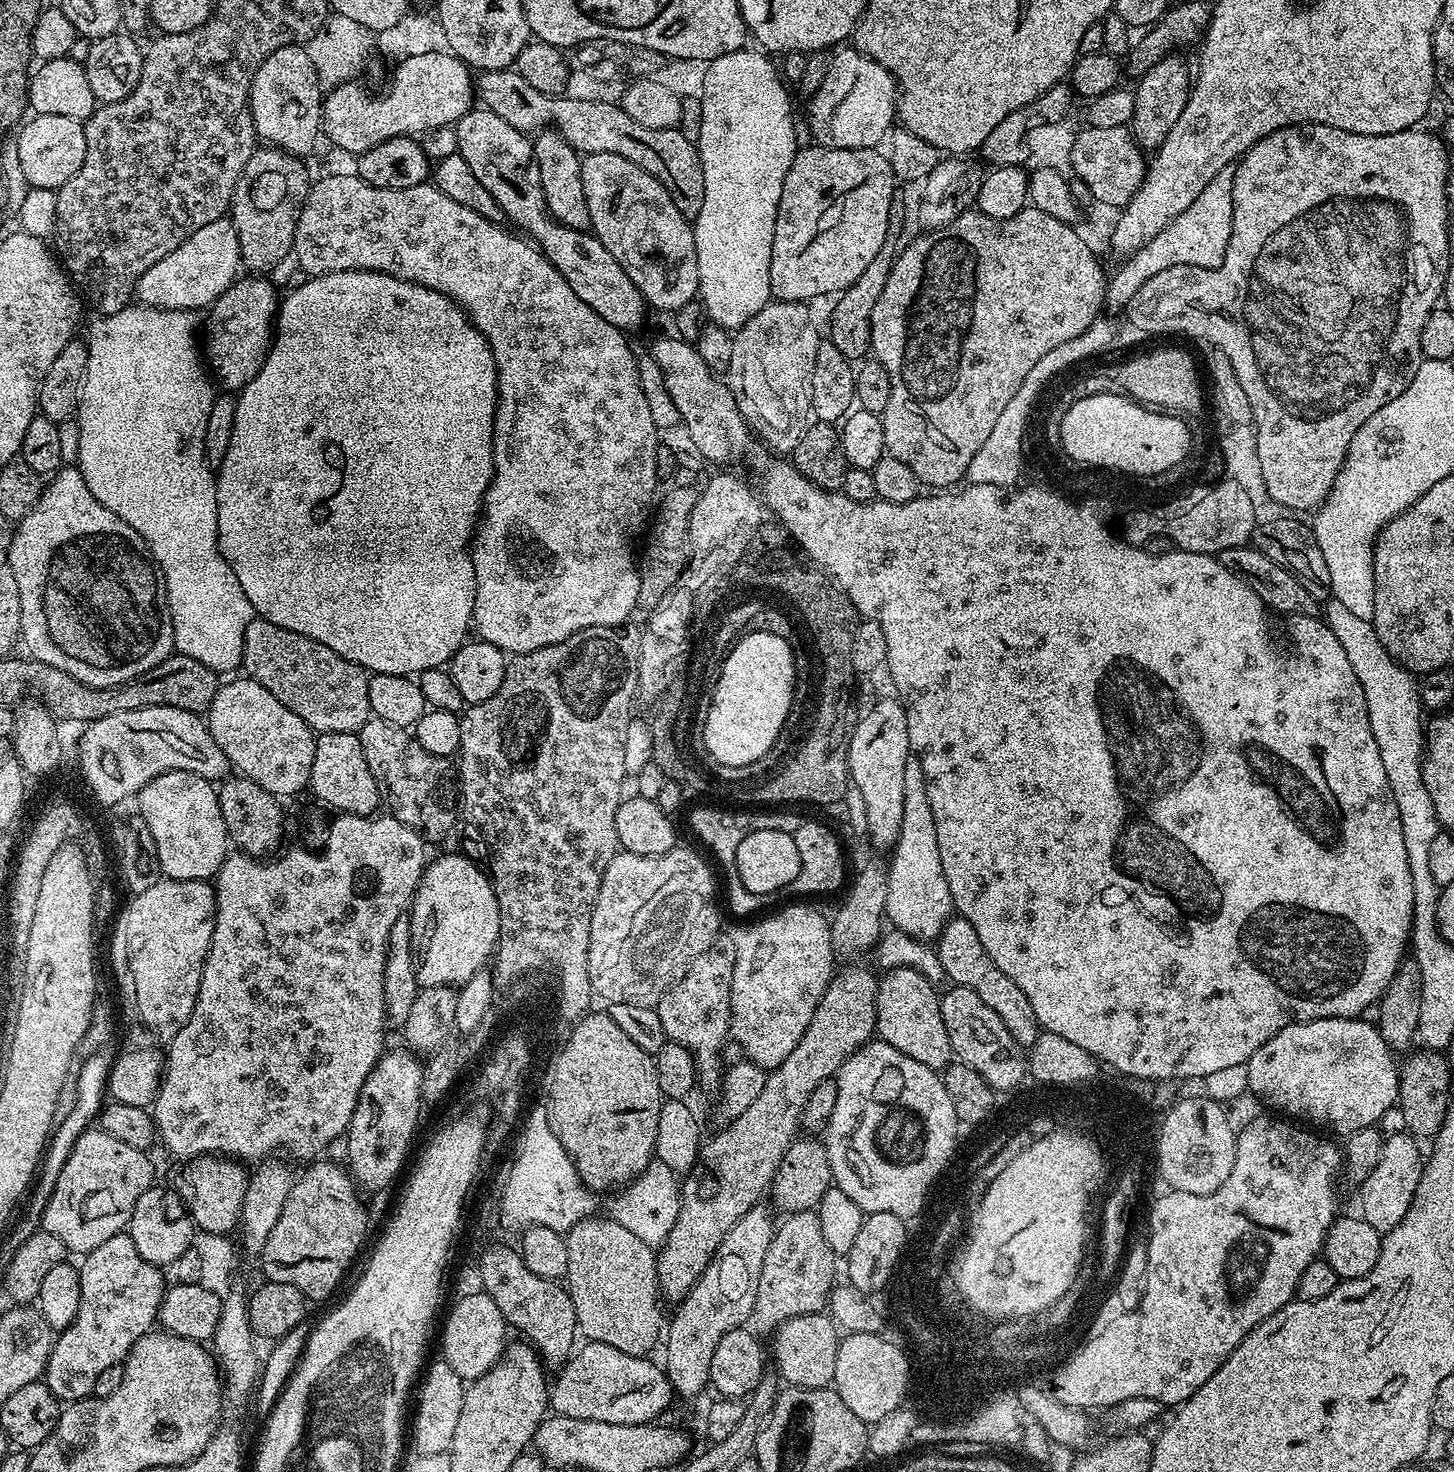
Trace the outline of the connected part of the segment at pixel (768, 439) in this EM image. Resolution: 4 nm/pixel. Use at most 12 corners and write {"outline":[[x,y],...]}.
{"outline":[[804,302],[735,329],[726,383],[776,454],[810,427],[821,337]]}

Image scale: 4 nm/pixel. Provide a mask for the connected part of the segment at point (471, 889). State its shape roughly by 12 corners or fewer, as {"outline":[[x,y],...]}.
{"outline":[[464,856],[425,867],[410,905],[416,983],[463,986],[500,911]]}

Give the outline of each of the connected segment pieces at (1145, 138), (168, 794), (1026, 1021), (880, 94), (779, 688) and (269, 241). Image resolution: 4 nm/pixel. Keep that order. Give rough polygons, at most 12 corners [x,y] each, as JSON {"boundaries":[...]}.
{"boundaries":[[[1163,56],[1135,81],[1132,139],[1155,150],[1190,95],[1190,64]],[[167,772],[138,793],[169,880],[230,854],[219,791]],[[949,920],[934,947],[945,977],[974,990],[1022,1046],[1042,1029],[970,922]],[[854,46],[832,52],[807,104],[817,145],[874,148],[896,79]],[[749,631],[728,652],[706,750],[744,767],[778,738],[794,650]],[[257,147],[230,219],[245,269],[289,259],[310,187],[301,157]]]}

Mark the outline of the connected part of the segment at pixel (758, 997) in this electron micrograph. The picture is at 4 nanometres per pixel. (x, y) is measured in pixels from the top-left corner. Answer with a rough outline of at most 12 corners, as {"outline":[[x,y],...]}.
{"outline":[[808,904],[735,937],[730,1036],[765,1070],[834,975]]}

